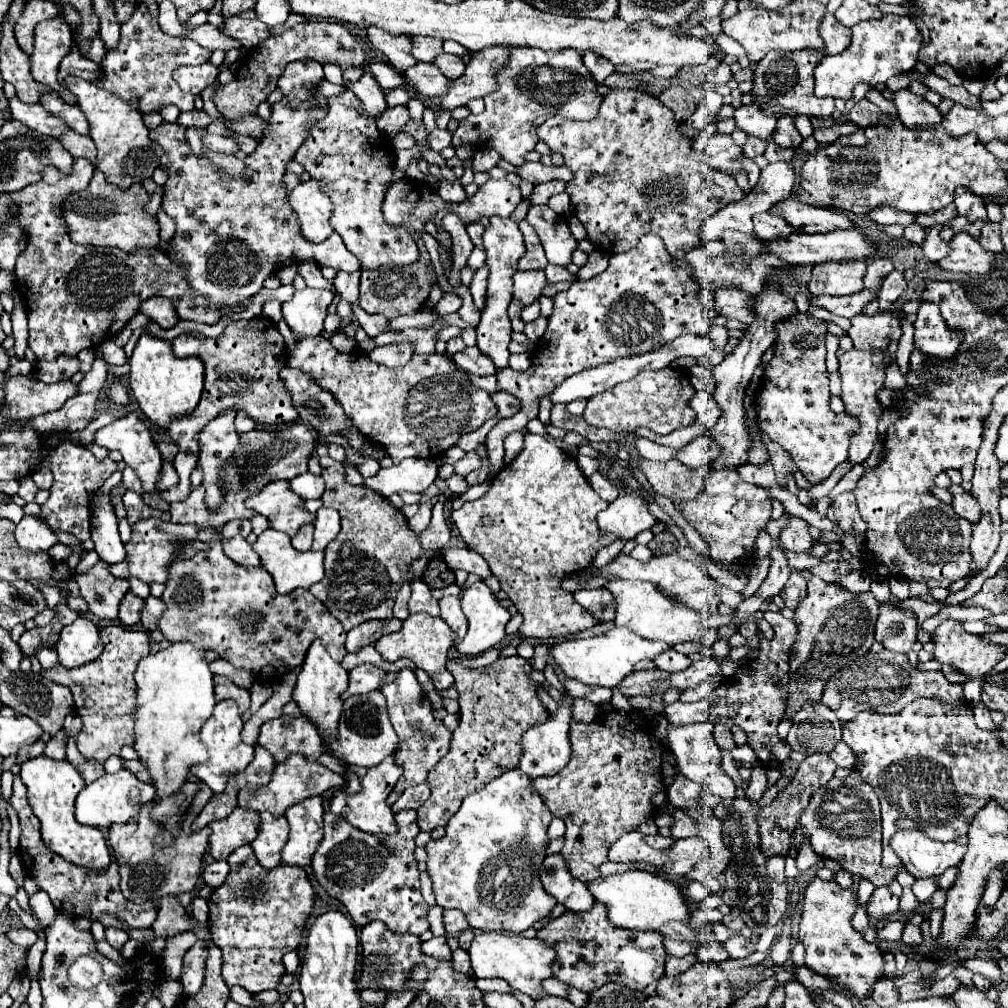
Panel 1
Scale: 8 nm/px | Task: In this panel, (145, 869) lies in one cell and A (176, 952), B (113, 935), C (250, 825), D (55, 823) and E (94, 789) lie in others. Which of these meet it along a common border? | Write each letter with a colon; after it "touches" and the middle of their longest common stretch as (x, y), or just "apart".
A: apart
B: apart
C: touches (208, 842)
D: touches (108, 845)
E: touches (131, 821)

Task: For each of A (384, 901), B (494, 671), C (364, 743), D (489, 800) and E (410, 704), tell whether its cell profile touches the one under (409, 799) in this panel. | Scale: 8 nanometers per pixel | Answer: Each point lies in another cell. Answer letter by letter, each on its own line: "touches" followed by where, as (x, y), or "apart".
A: touches (405, 809)
B: touches (428, 796)
C: apart
D: apart
E: touches (406, 788)

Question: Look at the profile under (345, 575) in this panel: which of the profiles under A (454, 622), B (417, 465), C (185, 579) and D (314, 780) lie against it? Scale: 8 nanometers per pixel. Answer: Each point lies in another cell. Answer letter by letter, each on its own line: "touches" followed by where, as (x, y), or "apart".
A: apart
B: touches (377, 492)
C: touches (327, 610)
D: apart

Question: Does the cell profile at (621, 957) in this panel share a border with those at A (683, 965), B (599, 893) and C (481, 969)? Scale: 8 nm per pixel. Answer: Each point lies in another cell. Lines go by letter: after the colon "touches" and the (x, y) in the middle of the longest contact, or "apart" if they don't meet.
A: touches (664, 964)
B: touches (625, 927)
C: touches (553, 948)

